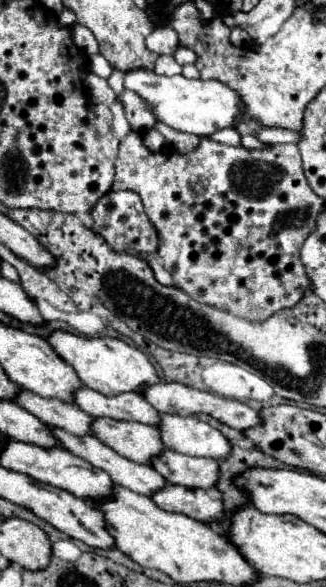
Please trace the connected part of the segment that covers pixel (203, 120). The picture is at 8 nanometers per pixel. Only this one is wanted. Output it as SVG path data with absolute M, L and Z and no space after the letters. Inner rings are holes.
M137 68L125 72L125 90L139 94L155 118L179 132L189 132L197 136L209 136L215 130L231 128L243 120L243 106L231 88L217 80L189 80L185 76L159 76L153 70Z

